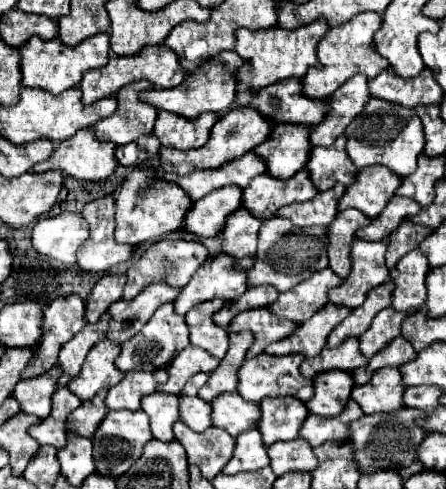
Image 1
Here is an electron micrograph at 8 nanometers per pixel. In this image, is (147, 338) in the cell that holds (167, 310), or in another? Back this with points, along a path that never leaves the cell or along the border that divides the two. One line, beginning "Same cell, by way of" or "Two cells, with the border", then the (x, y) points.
Same cell, by way of (157, 324)

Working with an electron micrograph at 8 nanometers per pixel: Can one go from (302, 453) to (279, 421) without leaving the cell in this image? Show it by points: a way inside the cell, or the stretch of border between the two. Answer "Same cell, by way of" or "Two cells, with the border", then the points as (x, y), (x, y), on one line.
Two cells, with the border (267, 448), (270, 447), (270, 445), (277, 443), (278, 441), (292, 442), (294, 439), (299, 438)

